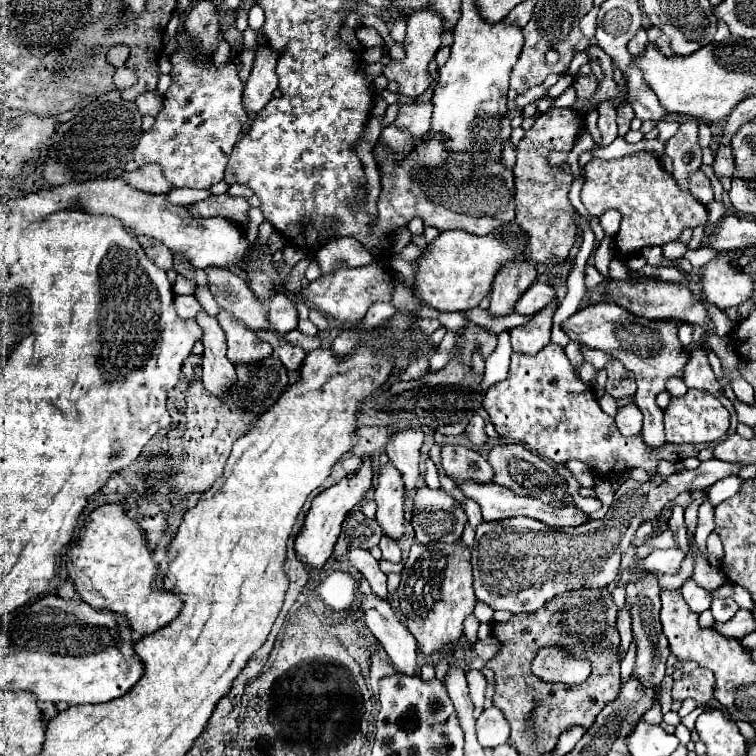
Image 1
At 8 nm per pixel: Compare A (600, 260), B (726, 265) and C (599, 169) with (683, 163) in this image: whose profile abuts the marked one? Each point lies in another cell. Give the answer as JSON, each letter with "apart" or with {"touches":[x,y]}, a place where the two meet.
{"A":"apart","B":"apart","C":{"touches":[677,182]}}

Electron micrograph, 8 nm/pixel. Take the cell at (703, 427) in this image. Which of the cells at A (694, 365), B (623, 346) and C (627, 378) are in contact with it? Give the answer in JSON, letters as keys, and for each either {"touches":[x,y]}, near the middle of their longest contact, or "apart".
{"A":{"touches":[718,401]},"B":{"touches":[663,426]},"C":"apart"}

